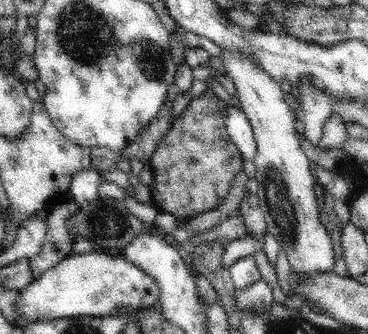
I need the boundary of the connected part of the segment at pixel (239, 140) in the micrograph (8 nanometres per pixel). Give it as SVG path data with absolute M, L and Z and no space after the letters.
M233 104L228 105L225 126L232 142L238 147L242 158L254 161L257 153L257 142L246 112Z

